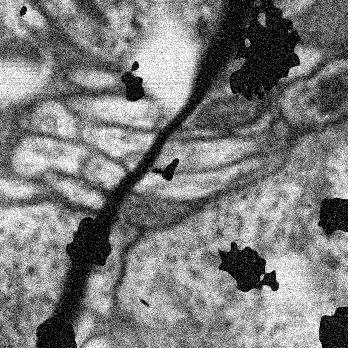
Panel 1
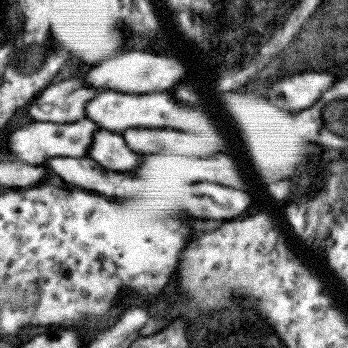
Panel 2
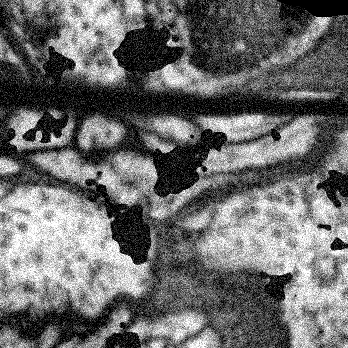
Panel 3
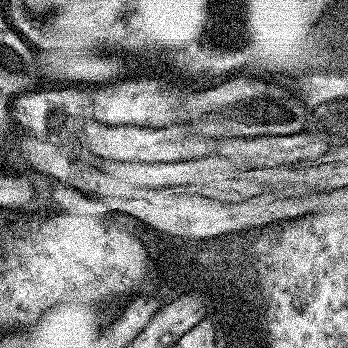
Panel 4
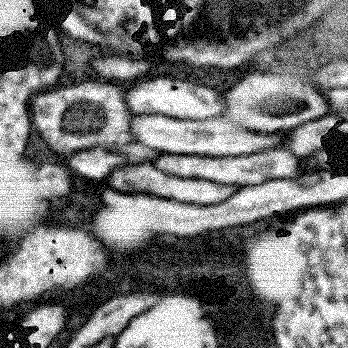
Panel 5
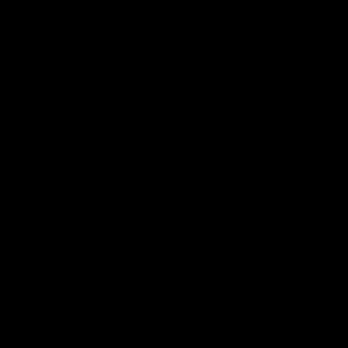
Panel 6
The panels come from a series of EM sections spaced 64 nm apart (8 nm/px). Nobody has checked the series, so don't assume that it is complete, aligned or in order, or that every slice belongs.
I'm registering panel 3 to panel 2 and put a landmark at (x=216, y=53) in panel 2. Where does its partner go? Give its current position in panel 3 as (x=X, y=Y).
(x=216, y=55)

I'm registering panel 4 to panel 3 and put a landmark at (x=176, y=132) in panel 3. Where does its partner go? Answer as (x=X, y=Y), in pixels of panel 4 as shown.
(x=168, y=175)

